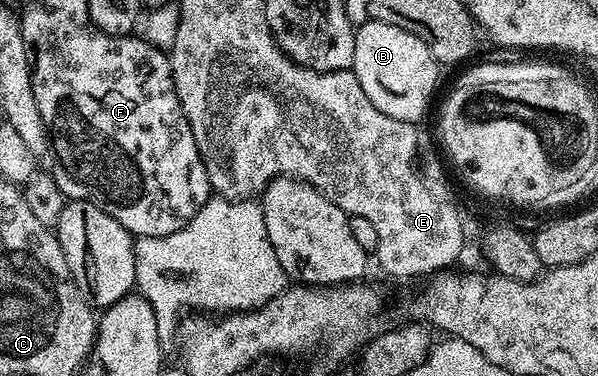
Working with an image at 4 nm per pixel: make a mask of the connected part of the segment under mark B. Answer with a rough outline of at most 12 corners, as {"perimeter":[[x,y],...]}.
{"perimeter":[[355,26],[366,99],[420,123],[438,63],[402,27]]}

